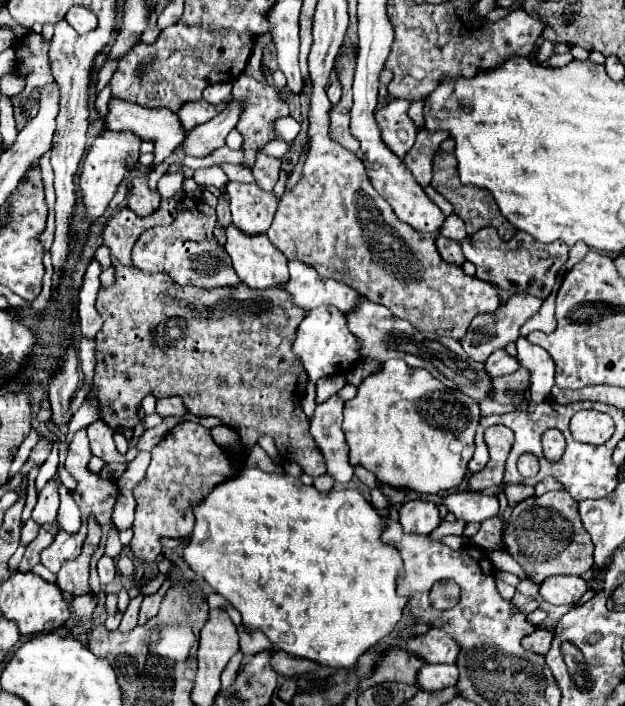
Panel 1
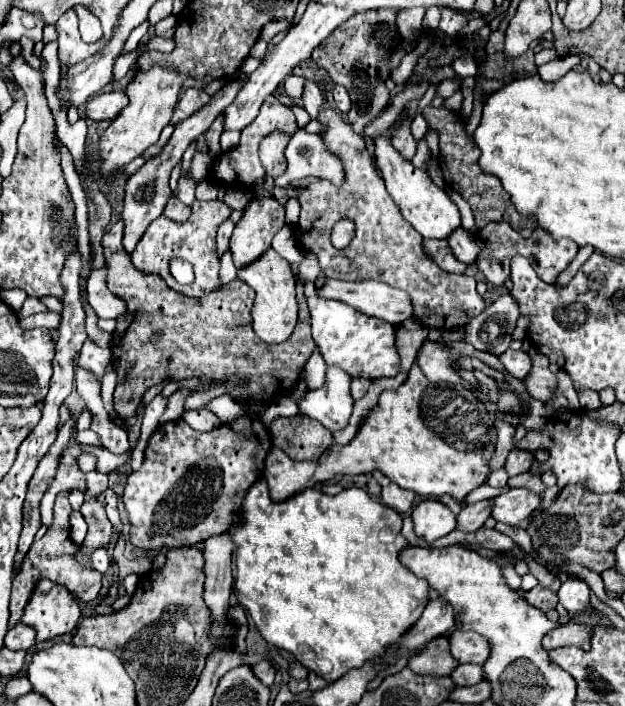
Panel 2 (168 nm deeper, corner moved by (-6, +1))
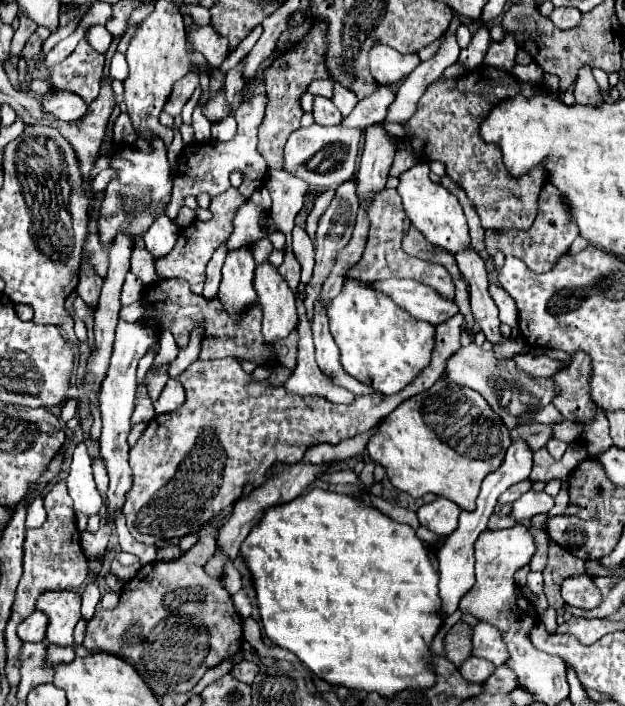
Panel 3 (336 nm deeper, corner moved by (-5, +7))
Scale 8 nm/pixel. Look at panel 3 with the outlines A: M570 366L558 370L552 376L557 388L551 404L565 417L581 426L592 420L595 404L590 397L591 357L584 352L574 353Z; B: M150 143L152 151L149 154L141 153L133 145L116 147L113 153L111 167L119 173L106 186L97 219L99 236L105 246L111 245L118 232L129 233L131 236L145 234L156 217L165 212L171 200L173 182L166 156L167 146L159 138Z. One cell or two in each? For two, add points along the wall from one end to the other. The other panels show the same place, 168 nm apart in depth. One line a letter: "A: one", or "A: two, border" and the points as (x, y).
A: one
B: one

